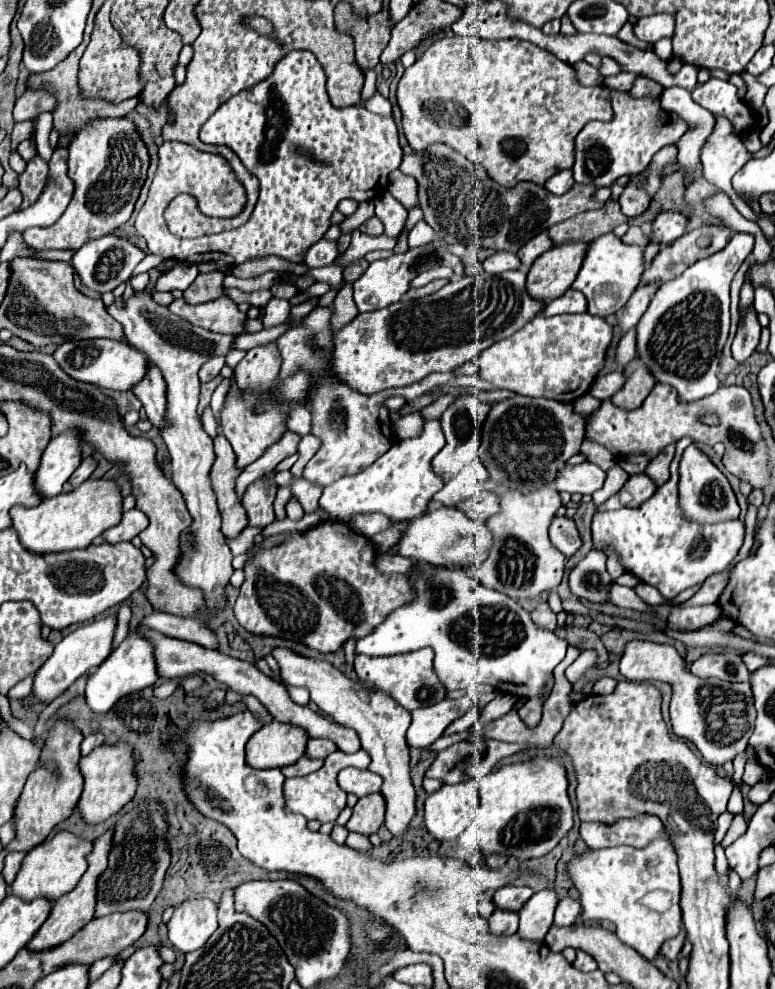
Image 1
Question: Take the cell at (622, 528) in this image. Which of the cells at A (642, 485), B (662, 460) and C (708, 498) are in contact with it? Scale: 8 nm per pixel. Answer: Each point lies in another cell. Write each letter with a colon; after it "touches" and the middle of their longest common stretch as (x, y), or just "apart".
A: touches (641, 503)
B: touches (669, 467)
C: touches (678, 499)

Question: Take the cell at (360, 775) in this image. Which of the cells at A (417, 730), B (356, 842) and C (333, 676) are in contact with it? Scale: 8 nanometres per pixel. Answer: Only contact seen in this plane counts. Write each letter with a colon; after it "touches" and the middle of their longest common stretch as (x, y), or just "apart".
A: apart
B: apart
C: touches (377, 774)

